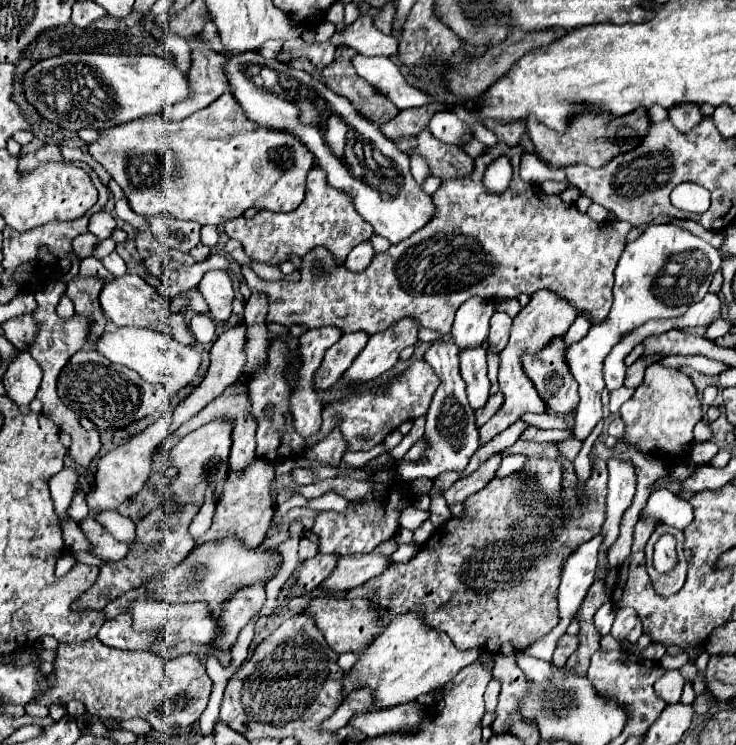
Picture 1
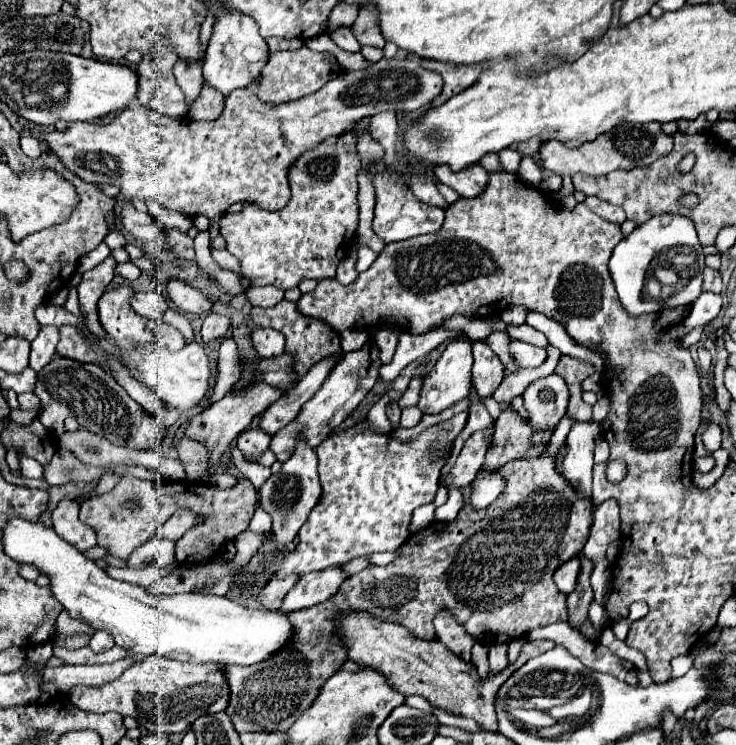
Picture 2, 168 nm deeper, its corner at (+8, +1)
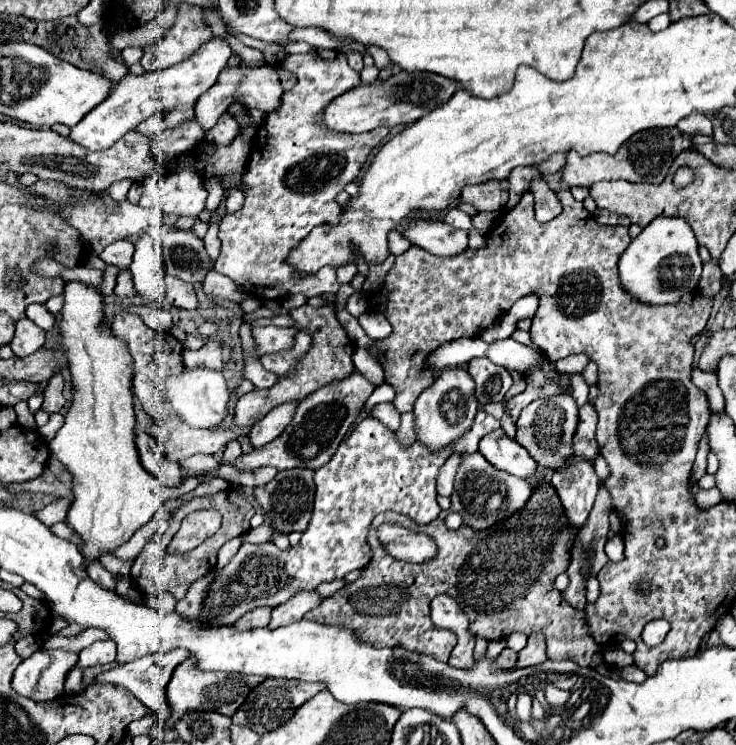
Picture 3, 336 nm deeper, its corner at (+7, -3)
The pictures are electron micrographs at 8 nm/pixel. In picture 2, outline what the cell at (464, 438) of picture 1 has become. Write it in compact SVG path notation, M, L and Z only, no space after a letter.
M450 487L450 497L448 497L448 501L442 507L436 509L436 519L440 519L440 521L452 521L458 515L458 511L462 509L462 505L464 505L462 493L458 489Z

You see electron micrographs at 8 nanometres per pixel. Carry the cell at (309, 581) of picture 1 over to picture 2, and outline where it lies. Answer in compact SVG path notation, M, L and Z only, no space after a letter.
M286 575L284 579L274 579L270 581L260 593L258 593L258 603L268 609L268 611L278 611L284 595L290 591L290 587L294 587L294 583L298 581L298 575Z

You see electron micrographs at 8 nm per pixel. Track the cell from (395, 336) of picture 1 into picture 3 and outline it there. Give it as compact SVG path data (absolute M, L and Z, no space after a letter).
M353 371L349 379L339 379L337 383L329 383L329 387L321 387L321 391L315 391L313 395L309 395L309 399L303 399L299 403L293 421L277 439L273 439L261 449L255 449L249 455L237 457L233 465L241 471L257 469L263 465L271 465L279 471L293 467L309 467L309 469L323 467L327 459L331 459L331 455L335 453L337 445L345 439L347 431L355 425L355 419L359 417L373 389L375 385L367 381L359 371Z

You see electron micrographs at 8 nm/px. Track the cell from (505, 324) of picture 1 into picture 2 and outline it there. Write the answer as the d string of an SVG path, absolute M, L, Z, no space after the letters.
M486 341L472 343L472 353L474 353L474 367L472 367L474 389L480 397L490 397L500 387L506 369Z

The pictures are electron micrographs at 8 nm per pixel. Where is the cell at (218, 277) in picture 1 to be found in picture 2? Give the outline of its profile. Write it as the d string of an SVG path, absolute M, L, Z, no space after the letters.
M210 313L206 319L204 319L204 325L202 325L202 341L214 341L214 339L222 339L226 335L226 331L230 329L230 319L228 317L222 317L222 315L216 315L216 313Z

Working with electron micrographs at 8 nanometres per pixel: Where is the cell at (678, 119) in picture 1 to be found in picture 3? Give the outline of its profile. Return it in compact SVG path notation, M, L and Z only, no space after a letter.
M691 115L689 119L683 119L681 123L677 123L679 131L685 135L711 135L711 121L707 115Z

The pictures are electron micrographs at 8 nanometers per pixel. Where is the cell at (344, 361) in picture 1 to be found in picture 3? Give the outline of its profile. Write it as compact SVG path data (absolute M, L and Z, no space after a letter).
M285 403L285 407L275 407L273 411L269 411L269 415L265 415L265 419L255 423L249 433L249 441L253 443L253 447L263 447L275 437L279 437L291 423L297 405L299 403Z

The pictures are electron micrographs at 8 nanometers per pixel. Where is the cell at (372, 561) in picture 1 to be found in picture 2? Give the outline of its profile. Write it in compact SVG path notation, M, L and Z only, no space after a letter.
M332 567L332 571L314 571L312 575L302 575L298 583L286 593L278 611L292 613L298 609L306 609L318 605L332 597L340 583L346 579L342 567Z

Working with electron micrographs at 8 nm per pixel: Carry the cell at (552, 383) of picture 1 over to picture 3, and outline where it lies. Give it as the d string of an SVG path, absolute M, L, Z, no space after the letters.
M561 393L549 399L537 399L531 405L527 405L521 411L521 417L517 421L517 441L529 451L529 455L541 463L543 467L557 469L565 463L567 457L573 455L571 439L577 427L577 405L575 399L569 393Z

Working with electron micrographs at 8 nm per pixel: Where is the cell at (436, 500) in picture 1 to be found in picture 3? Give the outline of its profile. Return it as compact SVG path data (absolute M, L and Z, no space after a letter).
M497 429L487 433L479 441L479 453L495 467L501 471L507 471L517 477L533 477L537 473L535 469L535 459L521 447L517 441L509 439L505 431Z

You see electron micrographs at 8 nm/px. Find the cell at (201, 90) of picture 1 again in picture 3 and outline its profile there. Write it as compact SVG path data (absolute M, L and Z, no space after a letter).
M225 113L221 115L221 119L217 121L215 127L211 127L207 133L205 133L205 139L207 141L213 141L213 143L221 143L221 145L227 145L231 143L231 139L239 133L237 129L237 121L231 113Z

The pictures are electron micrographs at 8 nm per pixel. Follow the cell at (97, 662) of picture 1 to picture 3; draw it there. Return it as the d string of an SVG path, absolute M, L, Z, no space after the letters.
M187 659L177 665L173 671L173 679L169 681L167 695L169 695L169 705L173 707L173 715L169 717L169 723L165 723L165 729L173 729L177 725L177 719L189 711L217 711L221 715L233 715L239 705L245 701L249 691L261 683L263 677L259 675L231 675L231 673L215 673L215 671L199 671L195 669L195 661Z

